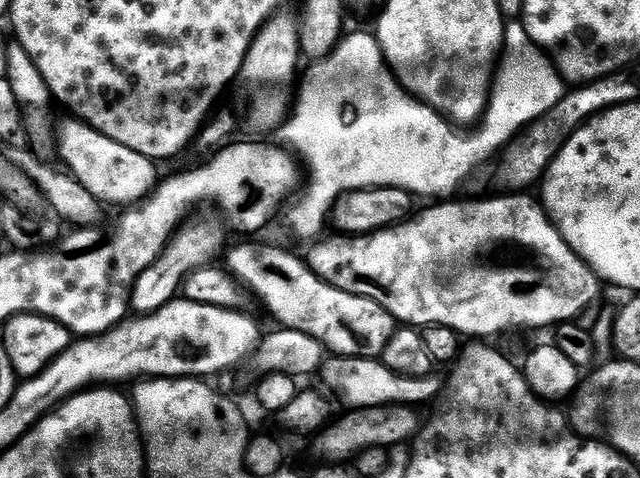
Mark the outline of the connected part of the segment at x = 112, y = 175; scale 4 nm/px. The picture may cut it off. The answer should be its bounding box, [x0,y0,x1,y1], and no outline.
[58,119,159,207]

